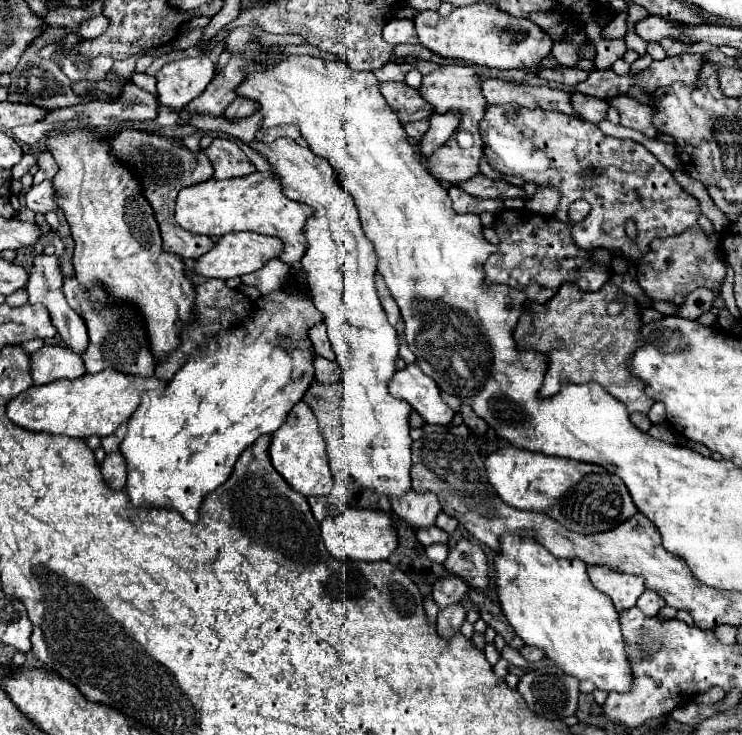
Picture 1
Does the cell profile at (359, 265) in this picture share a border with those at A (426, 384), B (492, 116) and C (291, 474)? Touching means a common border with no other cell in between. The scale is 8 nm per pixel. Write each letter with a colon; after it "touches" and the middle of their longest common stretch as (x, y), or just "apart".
A: touches (395, 396)
B: apart
C: touches (324, 440)

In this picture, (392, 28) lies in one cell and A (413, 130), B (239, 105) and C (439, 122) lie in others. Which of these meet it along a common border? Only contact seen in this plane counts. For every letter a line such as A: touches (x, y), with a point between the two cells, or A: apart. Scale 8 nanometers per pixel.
A: apart
B: apart
C: apart

